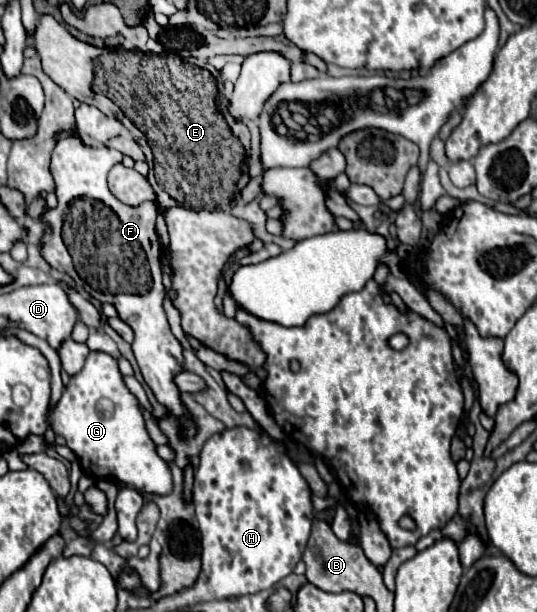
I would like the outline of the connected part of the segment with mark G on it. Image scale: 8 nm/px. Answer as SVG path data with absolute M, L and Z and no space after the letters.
M94 351L88 355L84 369L70 379L56 409L48 415L48 423L66 439L66 445L78 455L90 479L112 479L136 485L148 493L170 493L172 475L168 463L156 455L156 445L146 433L138 401L126 389L118 363L110 355Z

